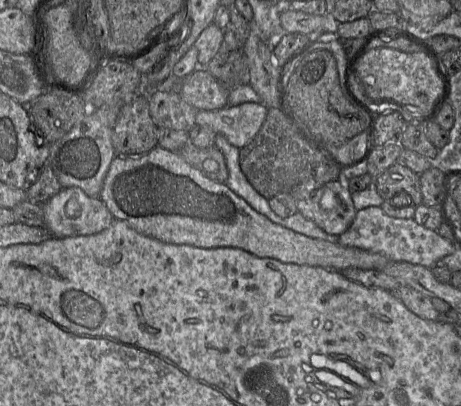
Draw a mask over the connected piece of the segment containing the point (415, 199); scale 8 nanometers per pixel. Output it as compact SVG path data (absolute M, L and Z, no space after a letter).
M396 162L374 178L377 192L398 206L419 206L422 203L420 177Z

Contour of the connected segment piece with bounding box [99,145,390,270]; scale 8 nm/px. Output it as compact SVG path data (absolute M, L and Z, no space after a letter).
M158 145L144 155L116 155L104 178L99 199L115 220L123 221L138 233L167 244L190 245L199 248L232 247L260 258L271 258L282 263L327 270L345 270L347 268L381 270L390 262L380 254L342 246L337 242L314 239L272 222L266 216L255 211L225 183L207 178L199 169L187 163L179 153L171 152Z

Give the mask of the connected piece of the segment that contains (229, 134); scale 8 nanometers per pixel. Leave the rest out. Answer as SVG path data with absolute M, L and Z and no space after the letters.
M245 102L217 110L197 110L195 122L222 134L231 145L241 149L258 133L267 112L263 103Z

